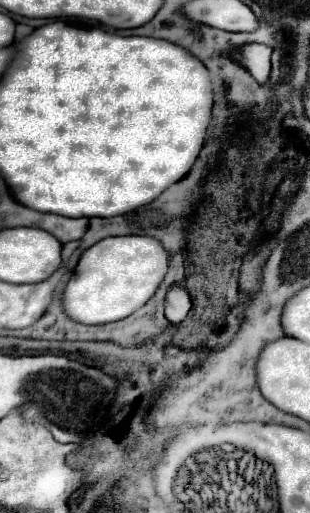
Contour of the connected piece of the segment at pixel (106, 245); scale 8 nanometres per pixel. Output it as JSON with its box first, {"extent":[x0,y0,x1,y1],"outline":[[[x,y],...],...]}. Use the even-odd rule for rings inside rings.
{"extent":[62,235,168,325],"outline":[[[126,235],[106,237],[88,247],[62,293],[62,311],[76,323],[102,325],[128,317],[140,309],[156,291],[166,275],[168,255],[160,241],[152,237]]]}

